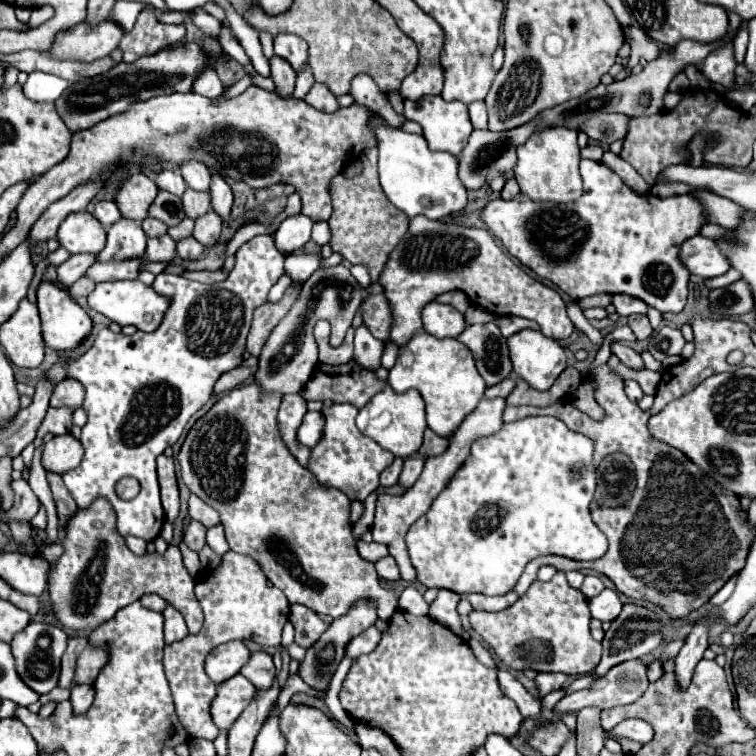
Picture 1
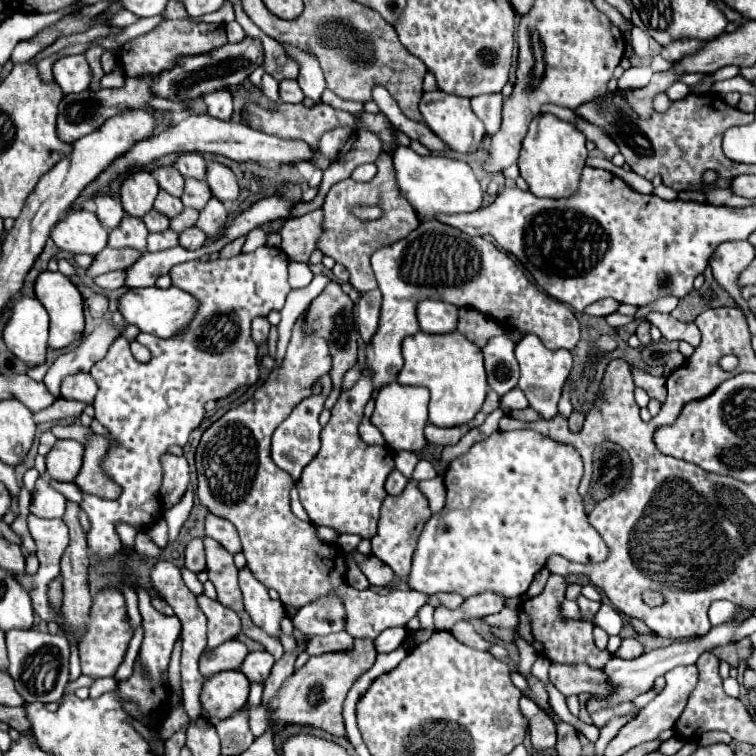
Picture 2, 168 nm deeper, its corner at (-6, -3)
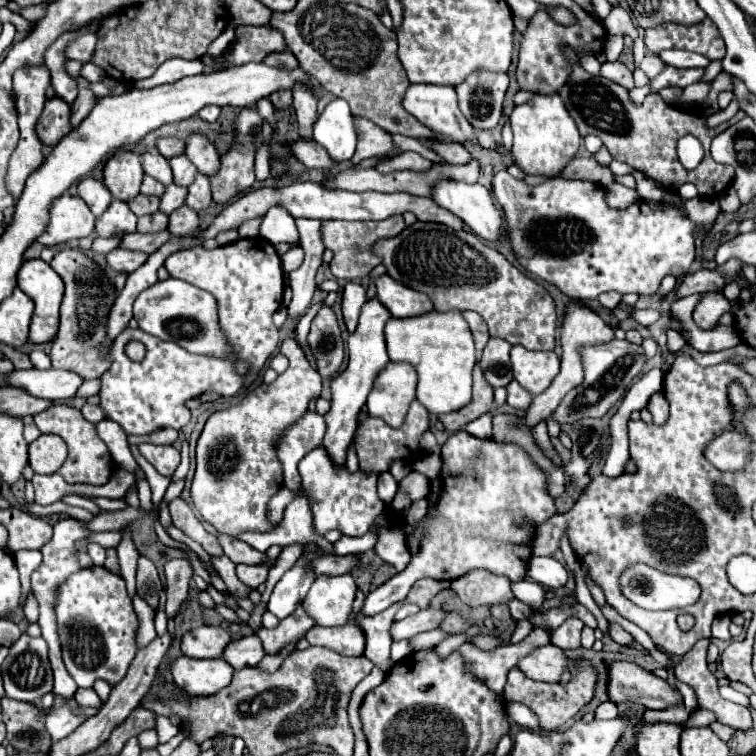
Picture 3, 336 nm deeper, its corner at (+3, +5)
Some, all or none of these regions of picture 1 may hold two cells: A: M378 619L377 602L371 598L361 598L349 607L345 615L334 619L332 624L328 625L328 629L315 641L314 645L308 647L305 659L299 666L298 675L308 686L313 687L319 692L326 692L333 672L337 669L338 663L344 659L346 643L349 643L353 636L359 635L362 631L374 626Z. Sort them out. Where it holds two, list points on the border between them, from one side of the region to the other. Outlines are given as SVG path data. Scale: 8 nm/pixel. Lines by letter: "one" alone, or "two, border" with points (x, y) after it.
A: one

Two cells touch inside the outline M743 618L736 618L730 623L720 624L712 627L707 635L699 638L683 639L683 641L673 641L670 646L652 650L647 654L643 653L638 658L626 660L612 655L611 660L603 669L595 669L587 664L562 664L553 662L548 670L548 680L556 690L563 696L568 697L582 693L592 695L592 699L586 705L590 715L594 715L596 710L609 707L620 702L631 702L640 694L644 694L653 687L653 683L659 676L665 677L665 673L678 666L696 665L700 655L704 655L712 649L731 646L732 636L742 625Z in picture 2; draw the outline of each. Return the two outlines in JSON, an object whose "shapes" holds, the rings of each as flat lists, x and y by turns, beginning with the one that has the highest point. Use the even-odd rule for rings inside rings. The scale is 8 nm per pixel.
{"shapes":[[[736,618,736,620,730,621,730,623,712,627,711,631,703,637,673,641,673,644,666,648,662,647,660,649,652,650,652,652,648,652,647,654,643,653,642,656,632,658,631,660,618,658,617,656,612,655,611,660,607,662,607,665,605,665,602,670,604,670,606,676,608,676,608,682,612,683,613,691,607,699,592,697,586,705,588,713,594,715,596,710,604,707,609,707,620,702,631,702,640,694,644,694,647,690,651,689,656,678,659,676,665,677,665,673,669,672,669,670,675,669,675,667,678,666,696,665,700,655,712,651,712,649,717,648,718,646,731,646,730,640,732,640,732,636,735,630,739,628,739,625,742,625,742,621,743,618]],[[553,662,548,670,548,680,565,697,586,693,607,699,613,691,604,670,584,663,571,665]]]}

